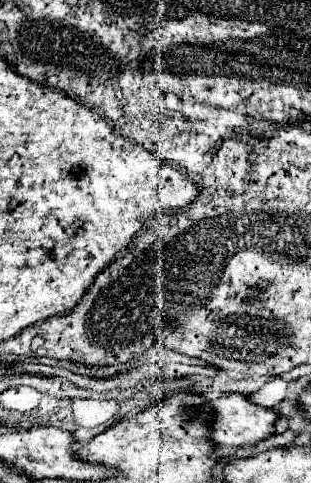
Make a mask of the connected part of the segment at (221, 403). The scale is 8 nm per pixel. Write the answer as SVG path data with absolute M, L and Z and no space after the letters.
M228 394L228 396L222 396L222 398L218 398L218 400L212 402L212 408L216 412L212 440L216 444L220 444L220 446L234 446L234 448L240 448L240 446L246 446L246 444L254 446L260 440L276 434L274 428L276 428L276 422L278 422L280 414L274 408L264 408L264 406L254 404L244 394Z

